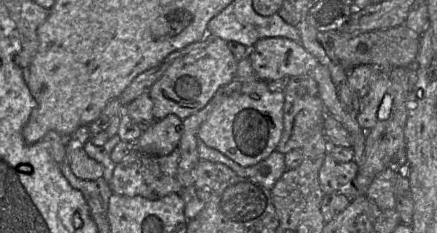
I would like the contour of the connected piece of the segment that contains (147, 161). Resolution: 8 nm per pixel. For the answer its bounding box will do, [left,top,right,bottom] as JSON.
[109,148,183,200]

